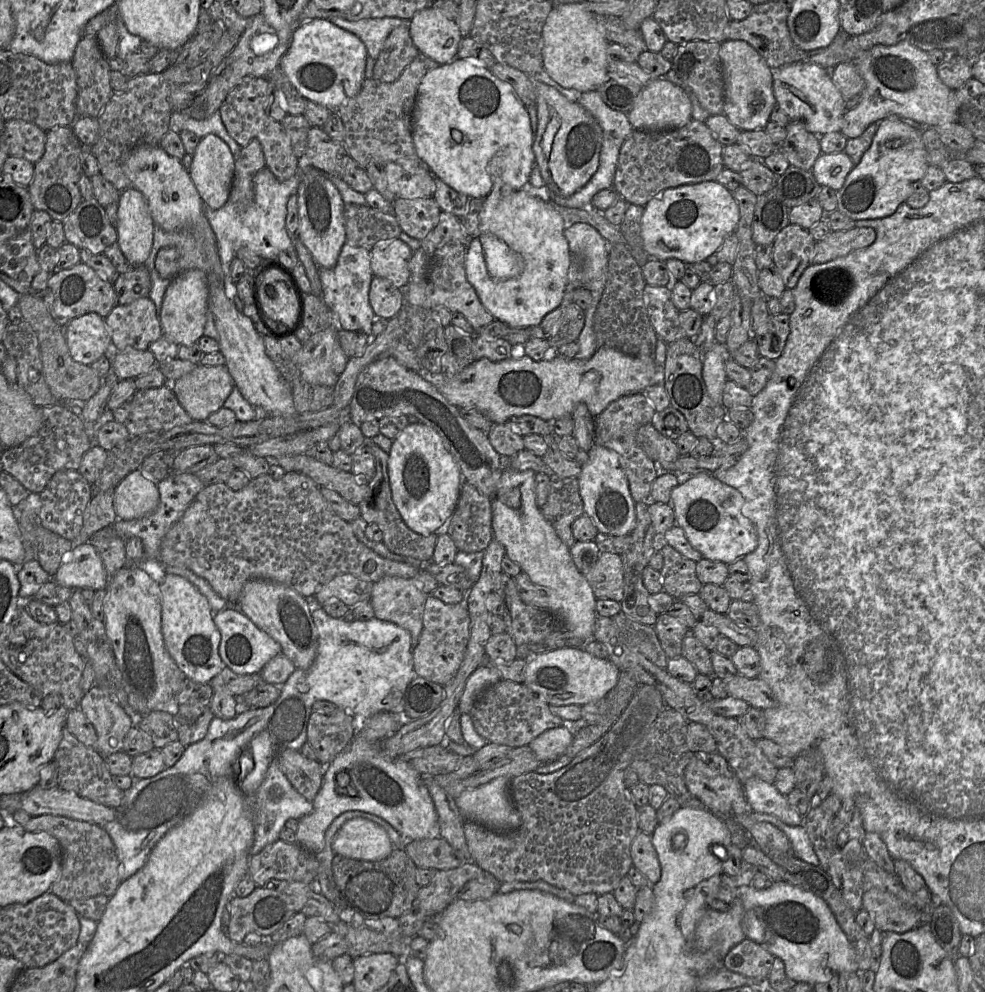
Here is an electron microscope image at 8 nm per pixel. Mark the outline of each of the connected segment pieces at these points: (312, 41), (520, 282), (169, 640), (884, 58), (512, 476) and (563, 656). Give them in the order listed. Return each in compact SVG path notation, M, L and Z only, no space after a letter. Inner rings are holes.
M314 18L294 29L288 50L279 66L306 100L337 111L360 91L365 80L367 56L365 44L355 34L328 19Z
M502 181L484 199L480 212L480 233L491 233L505 242L522 259L522 272L509 280L493 279L487 271L479 237L471 237L465 255L466 276L482 305L494 317L508 326L531 328L563 299L569 282L571 253L564 235L565 223L554 206L531 196L524 189L514 191Z
M166 573L160 583L161 624L166 648L185 677L197 683L210 681L226 666L219 655L221 634L207 598L188 579Z
M901 41L891 46L876 45L855 56L853 63L864 80L864 89L858 105L844 113L840 132L846 138L860 136L870 124L889 115L913 120L920 128L957 121L955 90L940 80L927 52Z
M504 465L502 468L500 479L497 483L497 490L495 497L491 500L491 510L492 510L492 531L493 531L493 537L496 539L499 543L501 543L505 548L505 554L515 563L517 563L521 570L525 572L530 580L542 591L545 592L547 596L547 608L546 610L549 611L558 621L561 628L564 630L568 630L572 632L576 637L579 637L581 639L587 639L592 640L593 634L594 634L594 628L595 628L595 621L597 617L597 611L596 611L596 600L593 590L591 586L589 585L588 581L585 578L585 575L579 572L577 569L572 556L570 554L568 546L560 539L560 537L557 535L556 531L552 527L552 525L545 519L543 514L541 513L540 508L537 505L536 502L536 495L535 495L535 474L536 472L533 470L525 470L525 471L518 471L513 468L510 468L507 465Z
M561 648L535 655L525 669L524 684L548 705L579 705L598 701L612 690L620 670L609 659L597 658L585 649Z

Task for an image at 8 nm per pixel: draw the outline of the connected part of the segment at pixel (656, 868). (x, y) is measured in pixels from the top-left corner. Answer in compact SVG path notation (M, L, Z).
M639 831L631 844L633 866L654 885L661 878L661 865L651 835Z

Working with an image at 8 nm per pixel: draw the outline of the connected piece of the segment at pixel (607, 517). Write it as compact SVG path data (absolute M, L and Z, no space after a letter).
M594 444L588 452L589 459L582 465L578 477L584 513L587 514L598 532L610 536L631 533L635 526L636 512L625 471L621 467L619 454L609 448Z

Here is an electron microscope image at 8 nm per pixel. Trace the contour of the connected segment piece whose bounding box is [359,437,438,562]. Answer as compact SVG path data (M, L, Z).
M366 438L364 443L371 448L375 458L375 474L368 483L368 492L364 499L359 503L360 516L367 523L376 523L383 533L383 543L395 554L413 557L422 562L432 561L432 556L436 547L438 535L432 533L428 536L420 535L412 531L403 521L397 510L393 499L388 475L389 454L382 450L372 438Z

